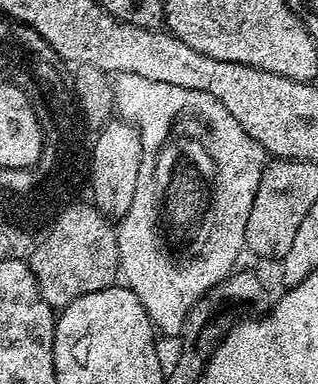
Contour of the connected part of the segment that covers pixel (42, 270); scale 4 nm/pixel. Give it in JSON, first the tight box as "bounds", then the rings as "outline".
{"bounds":[32,206,121,308],"outline":[[[85,206],[69,208],[68,213],[57,222],[57,229],[49,234],[48,241],[37,250],[32,269],[43,300],[54,308],[70,306],[79,300],[79,296],[87,296],[87,292],[99,292],[114,285],[121,272],[114,223],[100,210],[94,213]]]}

